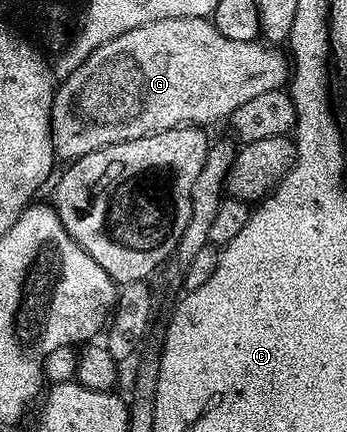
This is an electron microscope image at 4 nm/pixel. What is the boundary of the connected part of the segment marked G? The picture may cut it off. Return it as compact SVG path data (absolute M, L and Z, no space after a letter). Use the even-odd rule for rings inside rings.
M195 16L194 18L162 18L158 22L146 22L146 26L138 26L134 30L126 30L126 34L118 34L118 38L114 38L110 42L106 42L102 46L98 46L98 50L94 50L90 54L90 58L86 58L86 62L82 62L82 66L78 66L78 70L74 70L65 80L59 81L58 87L52 94L52 150L57 157L60 156L64 162L71 162L80 156L85 156L91 152L96 152L99 148L105 148L111 144L118 142L130 142L134 138L146 138L150 134L158 134L162 130L174 130L175 128L183 128L185 126L208 126L204 124L212 124L215 120L227 121L231 117L234 110L238 110L238 106L242 106L242 102L250 102L250 98L258 98L258 94L266 94L275 88L283 89L290 79L290 60L283 51L276 46L269 46L264 42L234 42L216 29L211 19L203 16Z

